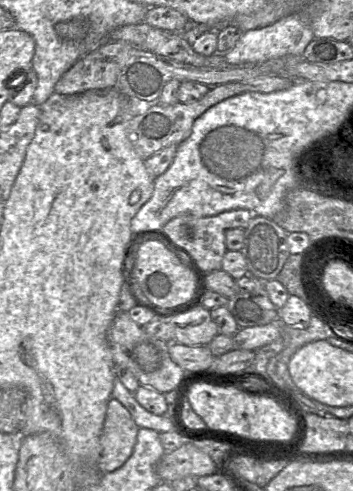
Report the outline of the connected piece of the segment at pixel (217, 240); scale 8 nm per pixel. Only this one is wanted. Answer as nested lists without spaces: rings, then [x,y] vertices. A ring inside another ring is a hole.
[[[234,209],[206,217],[182,214],[168,221],[162,229],[175,243],[186,248],[193,255],[201,269],[209,273],[222,269],[223,257],[227,251],[226,231],[233,228],[246,229],[253,217],[253,214],[246,209]]]

